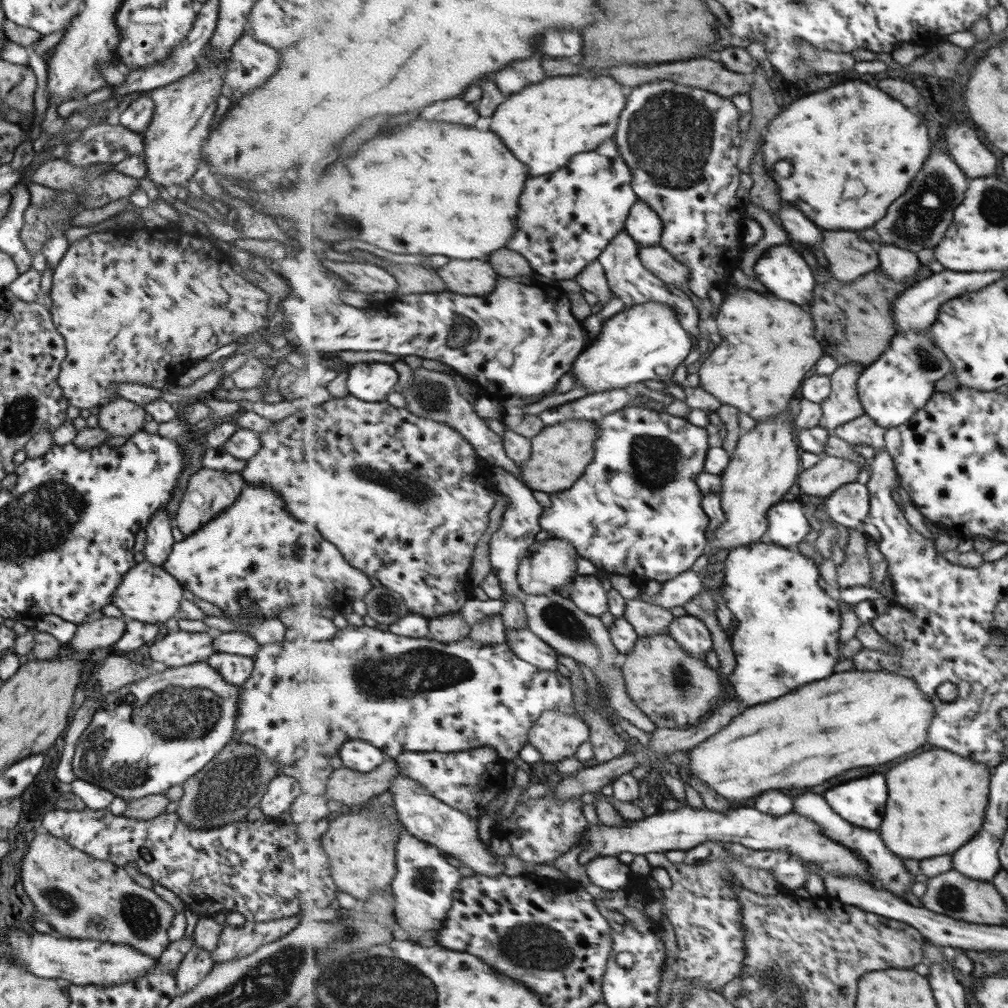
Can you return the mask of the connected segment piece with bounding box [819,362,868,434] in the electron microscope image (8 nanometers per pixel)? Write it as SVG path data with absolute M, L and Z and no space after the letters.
M852 362L839 365L830 375L832 391L827 401L821 404L824 412L819 427L832 434L841 426L865 415L865 407L860 399L858 380L867 365Z

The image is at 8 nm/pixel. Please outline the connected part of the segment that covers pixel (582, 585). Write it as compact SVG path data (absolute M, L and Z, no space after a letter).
M577 575L571 584L570 598L589 614L599 617L609 611L608 591L595 575Z

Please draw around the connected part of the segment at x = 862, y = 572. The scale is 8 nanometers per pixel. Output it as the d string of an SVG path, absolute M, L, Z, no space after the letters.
M849 528L844 547L844 561L836 566L838 587L871 586L873 564L867 556L868 540L862 530Z

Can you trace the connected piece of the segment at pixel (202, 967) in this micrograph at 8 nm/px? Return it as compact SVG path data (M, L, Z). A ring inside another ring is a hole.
M193 945L181 958L175 972L177 994L187 992L212 970L210 953L197 945Z

